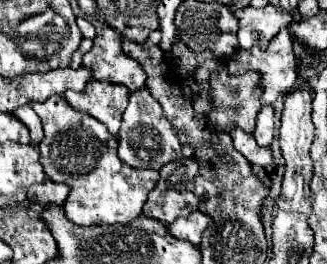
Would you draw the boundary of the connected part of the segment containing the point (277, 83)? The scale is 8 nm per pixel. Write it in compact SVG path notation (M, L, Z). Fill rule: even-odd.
M284 27L274 39L270 39L270 47L262 49L262 47L252 47L250 51L242 51L238 49L234 53L234 67L230 67L230 73L232 75L240 75L240 73L246 73L246 71L258 71L262 75L262 105L272 105L282 93L286 93L288 89L292 89L292 85L296 83L296 57L294 57L294 51L292 51L292 37L290 37L290 31Z

